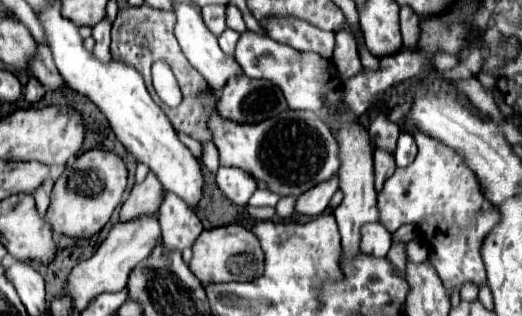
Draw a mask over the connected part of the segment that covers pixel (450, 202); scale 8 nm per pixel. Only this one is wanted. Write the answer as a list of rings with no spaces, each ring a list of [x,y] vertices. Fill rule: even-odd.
[[[417,134],[415,142],[419,152],[413,164],[397,168],[395,176],[385,182],[383,192],[379,194],[379,224],[389,232],[395,232],[403,224],[415,224],[425,234],[427,242],[437,238],[437,242],[431,244],[435,258],[429,262],[435,266],[449,294],[455,286],[461,288],[467,280],[473,280],[479,286],[485,280],[479,246],[499,222],[499,214],[491,202],[483,198],[479,182],[475,182],[471,170],[459,162],[459,154],[447,150],[443,142],[435,142],[435,138],[427,138],[425,134]]]

